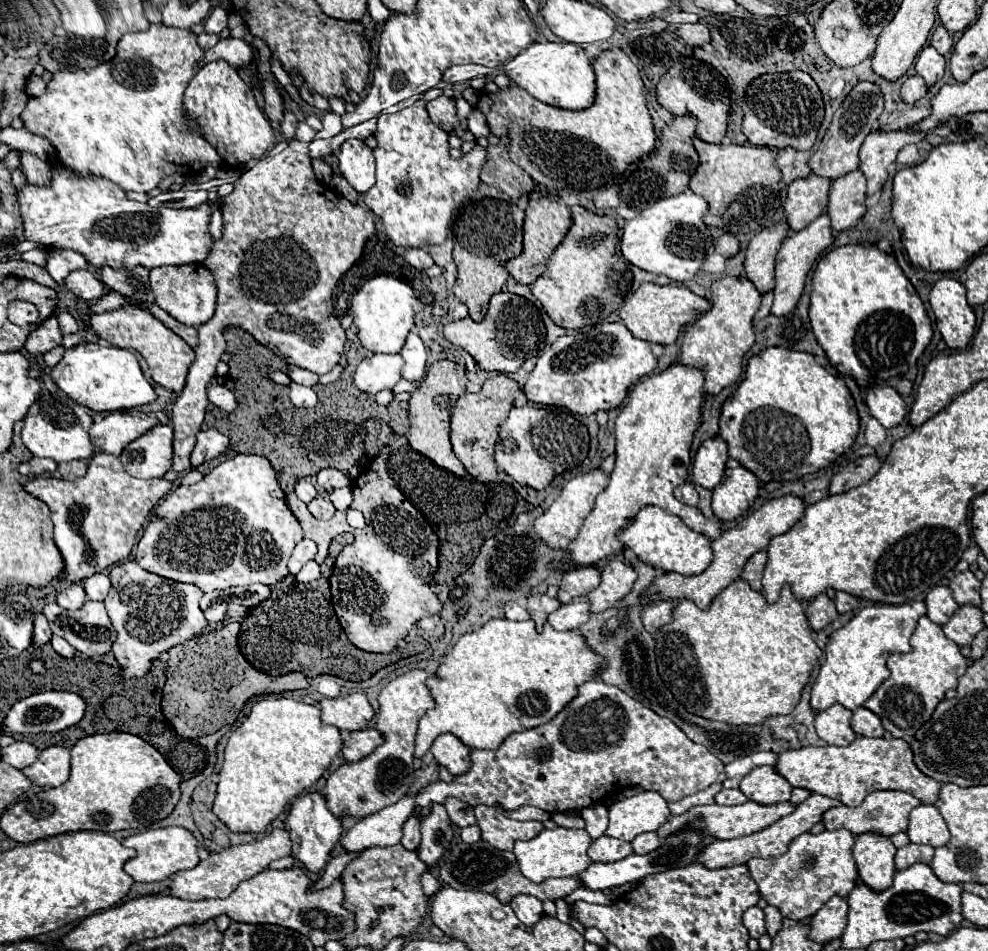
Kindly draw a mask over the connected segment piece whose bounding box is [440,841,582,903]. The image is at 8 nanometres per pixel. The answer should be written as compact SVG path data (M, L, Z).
M478 841L478 843L456 843L450 847L448 855L440 861L440 879L444 883L448 883L454 889L478 889L478 891L486 891L496 895L502 903L510 903L512 897L526 893L526 895L534 895L540 901L544 899L558 899L558 897L566 897L570 895L574 889L582 887L578 877L564 877L564 879L546 879L544 883L532 883L530 879L524 879L524 875L520 875L520 867L516 863L516 855L512 851L500 851L490 847L486 841Z

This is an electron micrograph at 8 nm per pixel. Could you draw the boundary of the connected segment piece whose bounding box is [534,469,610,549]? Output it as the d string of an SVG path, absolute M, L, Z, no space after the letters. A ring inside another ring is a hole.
M592 469L592 471L584 473L584 475L578 475L578 477L570 479L570 481L564 485L564 489L562 489L562 493L558 495L558 499L550 505L550 509L534 521L534 531L536 531L550 547L554 547L554 549L566 549L568 543L570 543L572 539L576 539L576 535L578 535L578 531L580 531L580 527L582 527L586 515L588 515L588 513L592 511L592 507L596 505L596 495L606 489L608 479L610 479L610 475L604 473L602 469Z

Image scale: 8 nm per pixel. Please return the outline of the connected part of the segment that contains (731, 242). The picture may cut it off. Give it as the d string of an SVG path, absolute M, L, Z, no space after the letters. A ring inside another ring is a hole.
M724 233L722 237L716 239L716 251L718 251L720 255L724 255L726 259L734 257L734 255L738 253L738 239L736 239L734 235Z

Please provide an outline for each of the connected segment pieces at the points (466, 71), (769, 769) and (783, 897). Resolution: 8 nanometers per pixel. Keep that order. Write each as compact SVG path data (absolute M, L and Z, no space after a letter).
M456 65L446 69L446 73L442 75L444 83L462 83L462 81L470 81L478 75L490 75L494 69L484 67L484 65Z
M772 765L752 769L742 779L740 791L750 801L756 801L756 803L762 803L762 805L790 801L790 797L792 797L792 785Z
M848 829L822 831L818 835L804 833L790 843L786 855L774 859L750 859L746 865L768 905L778 907L782 917L802 921L812 917L830 897L846 897L856 887L858 869L852 859L852 845L854 835Z

